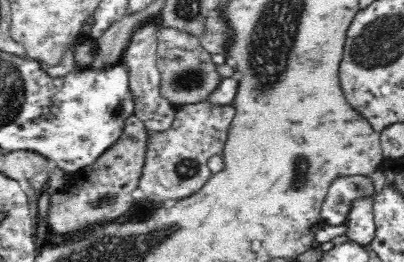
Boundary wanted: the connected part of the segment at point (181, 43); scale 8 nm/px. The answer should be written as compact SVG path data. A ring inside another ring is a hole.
M164 28L157 37L157 67L161 76L161 94L172 104L178 106L207 99L219 86L222 76L216 70L212 54L201 47L197 36L189 33Z

